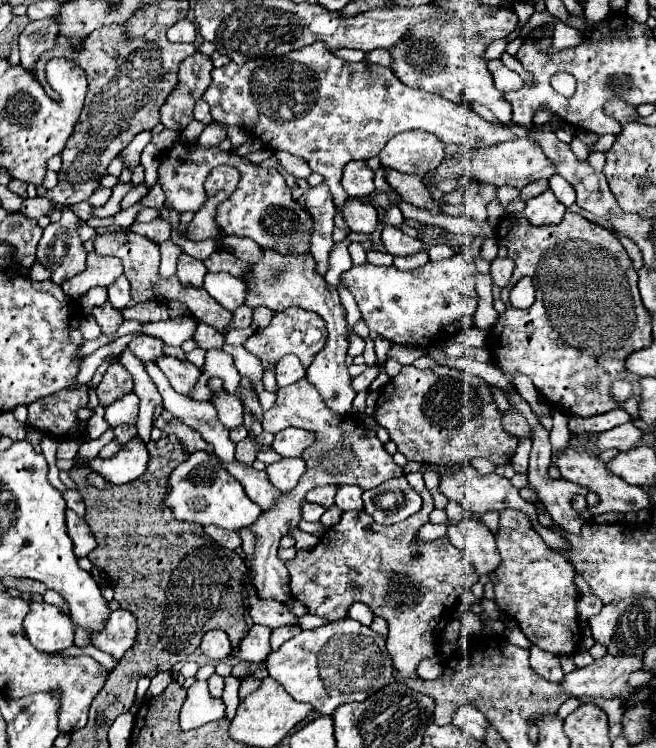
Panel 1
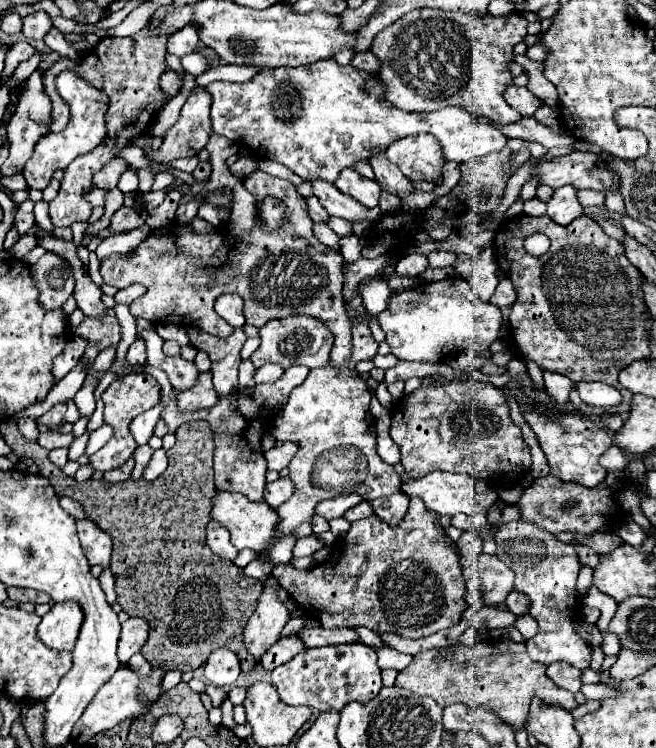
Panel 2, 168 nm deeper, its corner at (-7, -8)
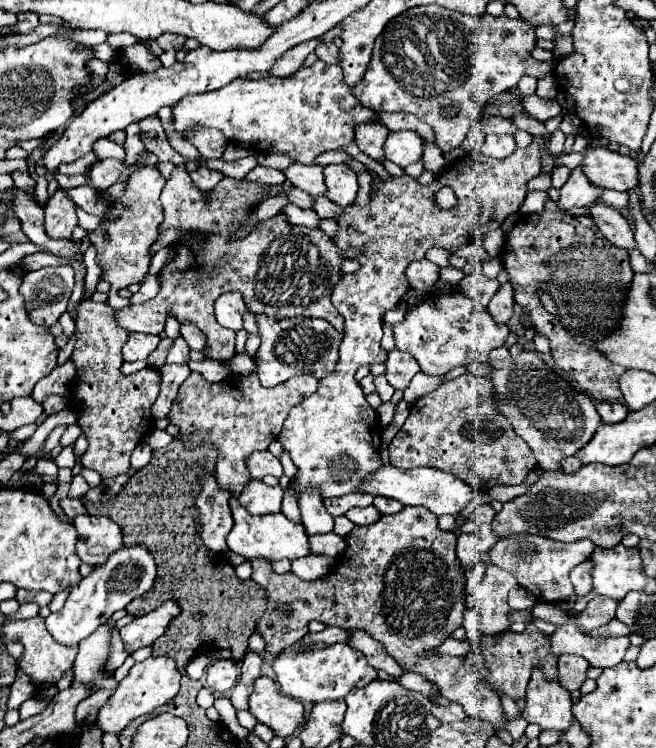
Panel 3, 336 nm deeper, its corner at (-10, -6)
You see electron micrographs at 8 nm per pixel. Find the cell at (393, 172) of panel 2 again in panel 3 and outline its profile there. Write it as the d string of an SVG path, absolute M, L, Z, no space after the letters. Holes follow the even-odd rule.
M380 122L374 124L362 124L356 128L356 146L368 154L372 160L376 162L384 162L384 154L382 154L382 146L388 138L388 128Z

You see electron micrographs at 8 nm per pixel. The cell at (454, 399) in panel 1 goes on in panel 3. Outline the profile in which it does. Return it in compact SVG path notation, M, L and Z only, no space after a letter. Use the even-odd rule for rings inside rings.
M470 372L444 382L438 390L418 398L410 416L388 444L390 464L398 468L432 466L452 472L482 492L482 484L522 484L536 460L530 446L518 438L508 418L498 414L492 382Z

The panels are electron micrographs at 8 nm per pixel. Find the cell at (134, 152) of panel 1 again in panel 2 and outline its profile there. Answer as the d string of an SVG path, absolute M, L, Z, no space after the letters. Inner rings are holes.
M135 170L123 174L123 180L119 180L117 188L123 192L123 194L131 194L137 190L137 176L135 176Z

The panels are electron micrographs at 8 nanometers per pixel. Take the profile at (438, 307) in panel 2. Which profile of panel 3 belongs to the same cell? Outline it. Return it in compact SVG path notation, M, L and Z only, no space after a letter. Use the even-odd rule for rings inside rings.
M452 290L448 294L432 294L420 304L410 306L406 318L400 324L394 324L392 332L396 348L412 354L422 372L446 374L462 364L470 366L472 362L488 362L488 352L506 342L510 328L494 322L490 312L478 306L462 290Z

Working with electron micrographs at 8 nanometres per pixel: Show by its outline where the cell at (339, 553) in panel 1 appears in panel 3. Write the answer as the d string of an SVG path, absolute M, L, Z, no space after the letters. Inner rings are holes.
M404 506L398 514L382 516L378 522L368 526L354 526L354 530L346 536L346 552L340 556L338 566L324 578L306 582L300 580L294 572L276 574L272 570L272 560L262 562L260 558L254 558L252 564L252 580L258 582L268 590L268 610L258 622L256 630L266 638L266 650L272 654L280 654L282 648L292 646L308 632L308 622L318 620L326 626L340 626L340 628L360 628L368 632L372 638L384 644L386 652L398 662L400 666L406 666L424 678L432 680L436 686L440 686L446 698L452 702L458 702L466 708L466 714L472 718L482 718L484 722L490 722L496 732L506 728L506 714L500 702L500 696L492 692L482 676L469 666L462 663L460 657L448 655L437 656L422 654L426 650L432 650L434 646L442 644L446 636L450 636L458 626L462 626L464 612L466 612L466 578L462 574L460 562L456 558L456 534L446 532L438 528L438 518L430 514L430 510L422 506ZM288 604L292 608L292 616L282 616L276 606Z

